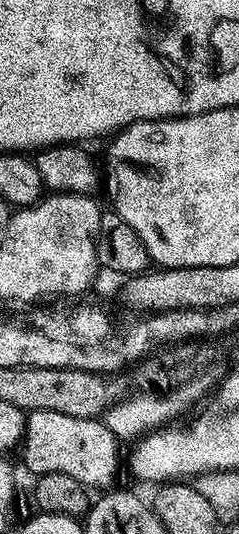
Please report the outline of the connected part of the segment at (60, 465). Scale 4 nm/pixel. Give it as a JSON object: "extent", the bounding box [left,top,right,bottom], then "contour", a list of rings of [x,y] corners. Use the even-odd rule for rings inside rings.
{"extent":[20,411,119,488],"contour":[[[32,411],[26,416],[26,432],[20,443],[20,451],[22,450],[22,458],[34,476],[67,474],[87,488],[110,488],[115,485],[114,477],[118,474],[118,446],[119,439],[107,428],[105,421],[98,418],[77,419],[75,416],[61,415],[60,412]]]}

